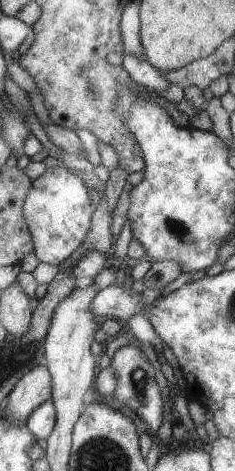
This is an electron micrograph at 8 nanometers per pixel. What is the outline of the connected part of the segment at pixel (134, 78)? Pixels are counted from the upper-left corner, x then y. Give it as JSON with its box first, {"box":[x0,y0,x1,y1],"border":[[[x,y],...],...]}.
{"box":[123,54,186,103],"border":[[[124,54],[123,66],[129,71],[131,82],[148,87],[161,96],[165,95],[165,99],[173,103],[179,103],[185,99],[186,89],[181,89],[175,83],[169,83],[169,79],[165,79],[165,75],[159,73],[159,70],[145,57]]]}

